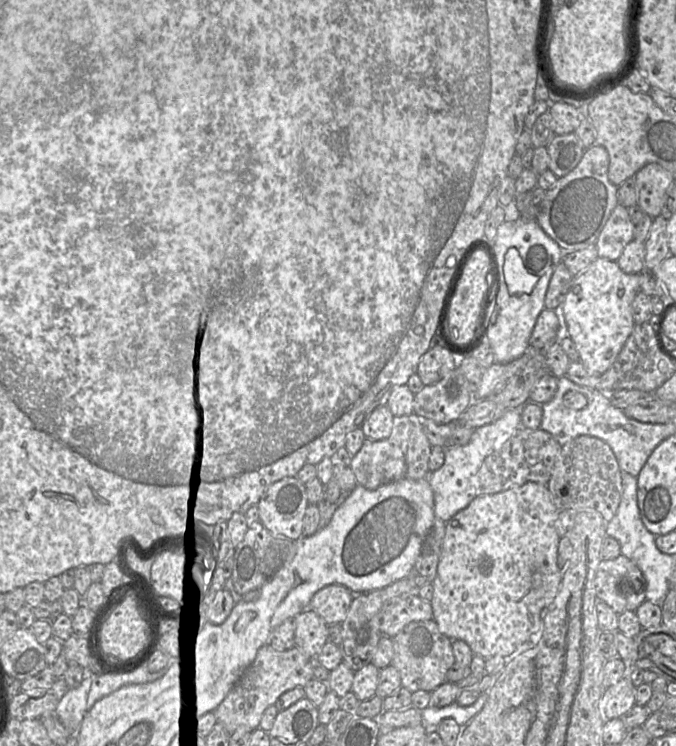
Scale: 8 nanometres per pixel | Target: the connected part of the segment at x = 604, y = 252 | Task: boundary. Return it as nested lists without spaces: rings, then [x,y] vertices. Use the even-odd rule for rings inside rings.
[[[618,205],[602,229],[595,246],[598,258],[616,261],[627,244],[634,240],[635,225],[627,208]]]

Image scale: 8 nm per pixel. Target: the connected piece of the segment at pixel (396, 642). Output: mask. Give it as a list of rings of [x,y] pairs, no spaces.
[[[435,620],[414,621],[392,637],[394,655],[391,665],[401,676],[401,684],[411,692],[432,692],[447,681],[446,674],[454,665],[452,639],[439,631]]]

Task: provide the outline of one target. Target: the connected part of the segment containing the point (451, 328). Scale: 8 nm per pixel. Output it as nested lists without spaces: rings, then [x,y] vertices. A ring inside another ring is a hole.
[[[484,245],[483,247],[477,246],[473,248],[460,269],[457,277],[456,292],[449,310],[448,334],[453,341],[460,344],[469,344],[475,340],[481,324],[486,301],[496,282],[498,282],[498,280],[494,273],[494,262],[490,247]]]

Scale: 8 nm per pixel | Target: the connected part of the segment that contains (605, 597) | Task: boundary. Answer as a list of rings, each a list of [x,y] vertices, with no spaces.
[[[621,554],[615,559],[602,559],[595,574],[597,599],[608,604],[616,613],[636,611],[646,601],[646,581],[638,566]]]

